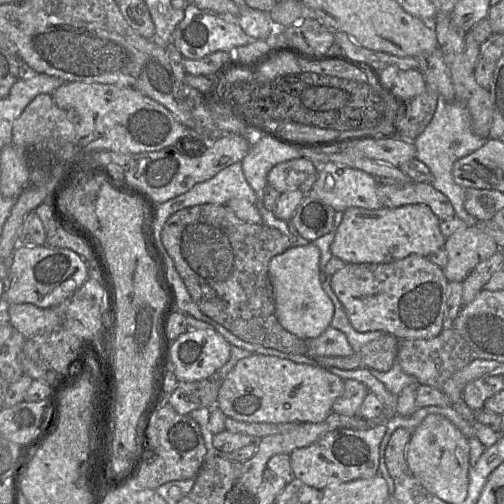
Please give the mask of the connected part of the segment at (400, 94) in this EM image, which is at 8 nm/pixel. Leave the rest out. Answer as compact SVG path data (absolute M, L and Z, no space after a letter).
M396 66L377 69L383 85L391 92L397 104L405 105L427 88L425 79L419 69L401 70Z

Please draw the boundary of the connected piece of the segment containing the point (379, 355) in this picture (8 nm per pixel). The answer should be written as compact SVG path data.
M390 334L367 343L359 352L349 357L318 356L313 358L320 367L337 367L342 370L369 369L389 371L396 361L398 339Z

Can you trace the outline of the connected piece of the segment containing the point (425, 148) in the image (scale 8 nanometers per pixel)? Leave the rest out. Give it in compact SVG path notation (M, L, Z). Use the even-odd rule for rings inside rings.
M440 96L434 116L423 133L414 141L415 158L424 163L433 175L431 185L449 199L455 216L467 223L468 226L474 225L475 221L464 208L464 188L454 181L453 165L457 160L480 149L486 142L487 139L473 133L470 113L466 106L457 100L448 102Z

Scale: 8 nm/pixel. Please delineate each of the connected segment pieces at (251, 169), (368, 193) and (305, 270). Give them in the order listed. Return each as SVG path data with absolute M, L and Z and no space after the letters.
M255 136L254 139L252 140L252 145L249 153L241 161L245 178L256 194L255 205L262 217L262 223L269 227L274 227L278 229L288 238L289 236L292 236L292 237L295 237L295 236L290 232L287 225L287 221L276 218L273 211L267 210L264 207L263 195L264 195L266 185L268 185L267 183L268 173L275 165L288 160L298 159L302 157L303 156L302 156L301 149L296 149L294 147L290 147L285 144L282 144L269 136Z
M329 162L318 169L318 179L307 195L316 196L336 212L351 207L367 210L382 208L377 196L379 183L370 174Z
M310 242L305 246L290 247L274 256L269 263L276 318L282 327L301 339L313 339L321 335L334 316L334 305L322 288L320 281L320 250Z

